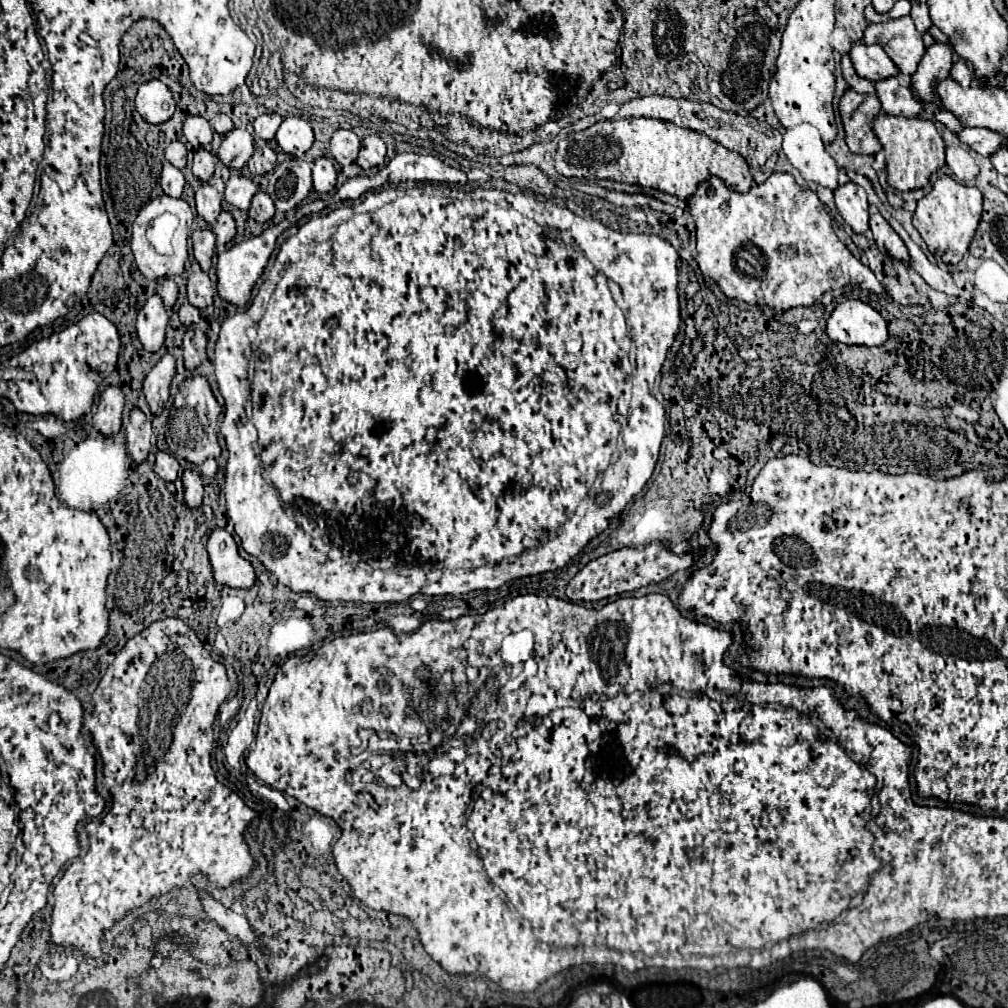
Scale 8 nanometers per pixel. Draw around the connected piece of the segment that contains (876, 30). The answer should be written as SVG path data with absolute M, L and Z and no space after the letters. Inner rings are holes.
M908 15L886 23L868 25L864 41L882 45L902 75L914 75L922 55L926 53L922 33L916 31Z

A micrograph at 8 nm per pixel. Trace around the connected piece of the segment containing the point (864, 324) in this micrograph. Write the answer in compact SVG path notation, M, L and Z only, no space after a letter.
M860 299L842 301L828 317L826 333L832 341L846 345L882 345L888 339L882 315Z

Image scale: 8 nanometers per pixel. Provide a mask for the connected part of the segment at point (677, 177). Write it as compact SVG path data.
M612 119L596 121L584 131L570 133L558 143L556 171L578 179L614 179L658 189L688 199L706 177L720 177L732 191L746 193L752 187L752 173L746 159L732 149L712 141L706 133L678 127L660 119Z

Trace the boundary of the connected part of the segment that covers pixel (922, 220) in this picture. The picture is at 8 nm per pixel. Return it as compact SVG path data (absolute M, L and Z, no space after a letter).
M942 175L932 185L932 191L918 201L912 225L928 245L930 253L944 263L958 263L968 251L968 245L978 229L982 217L982 193L978 187L960 185L952 177Z

